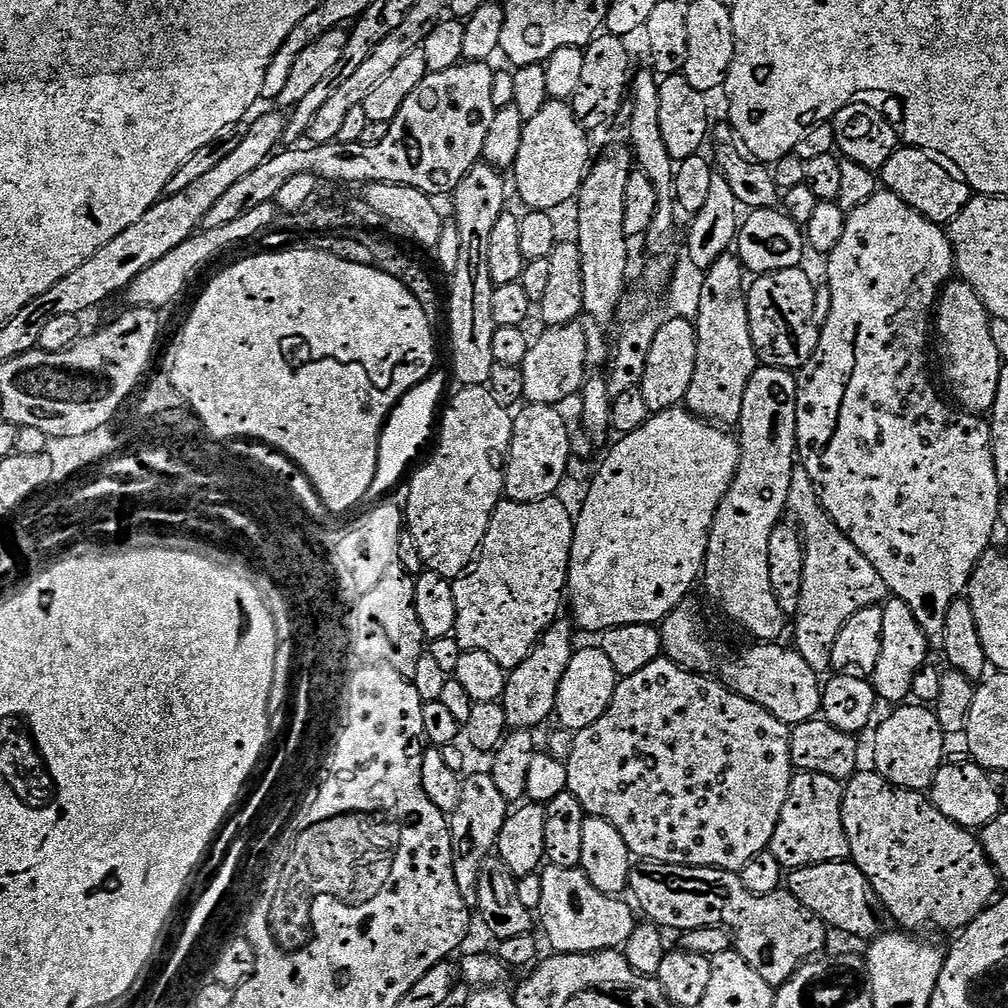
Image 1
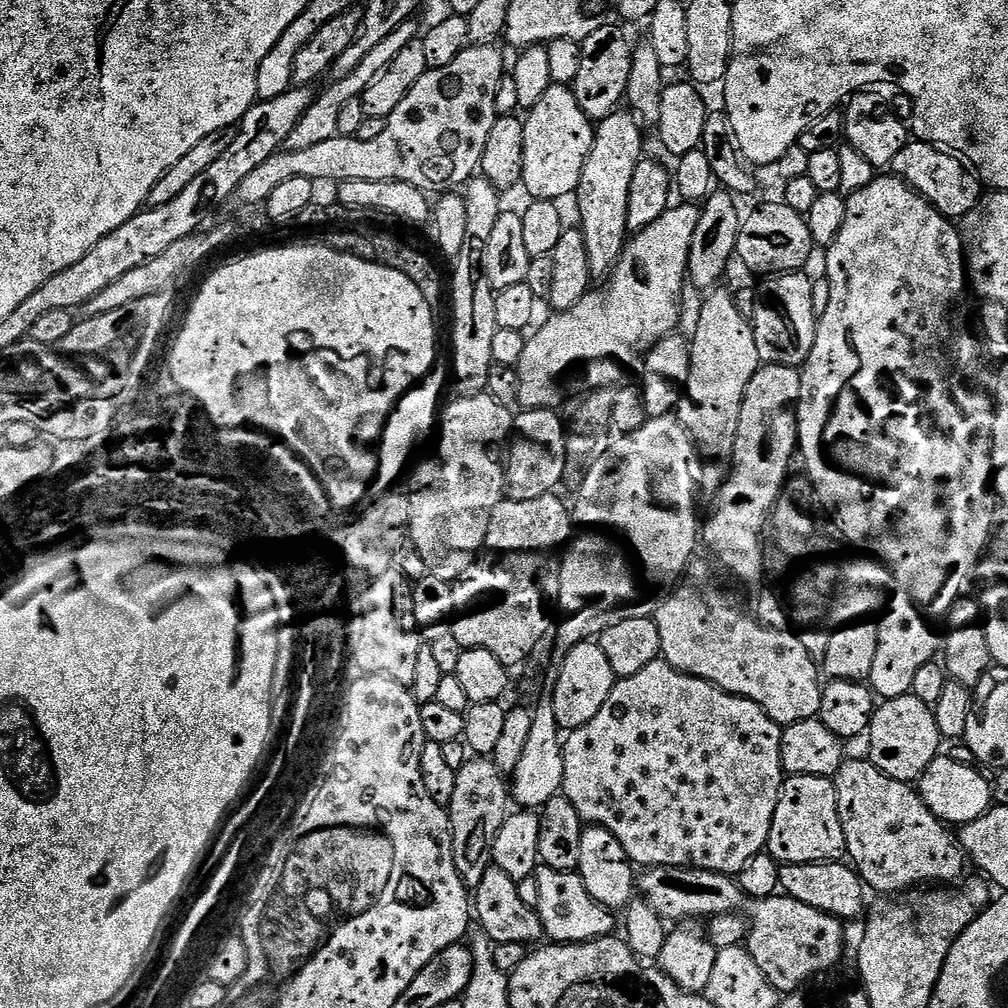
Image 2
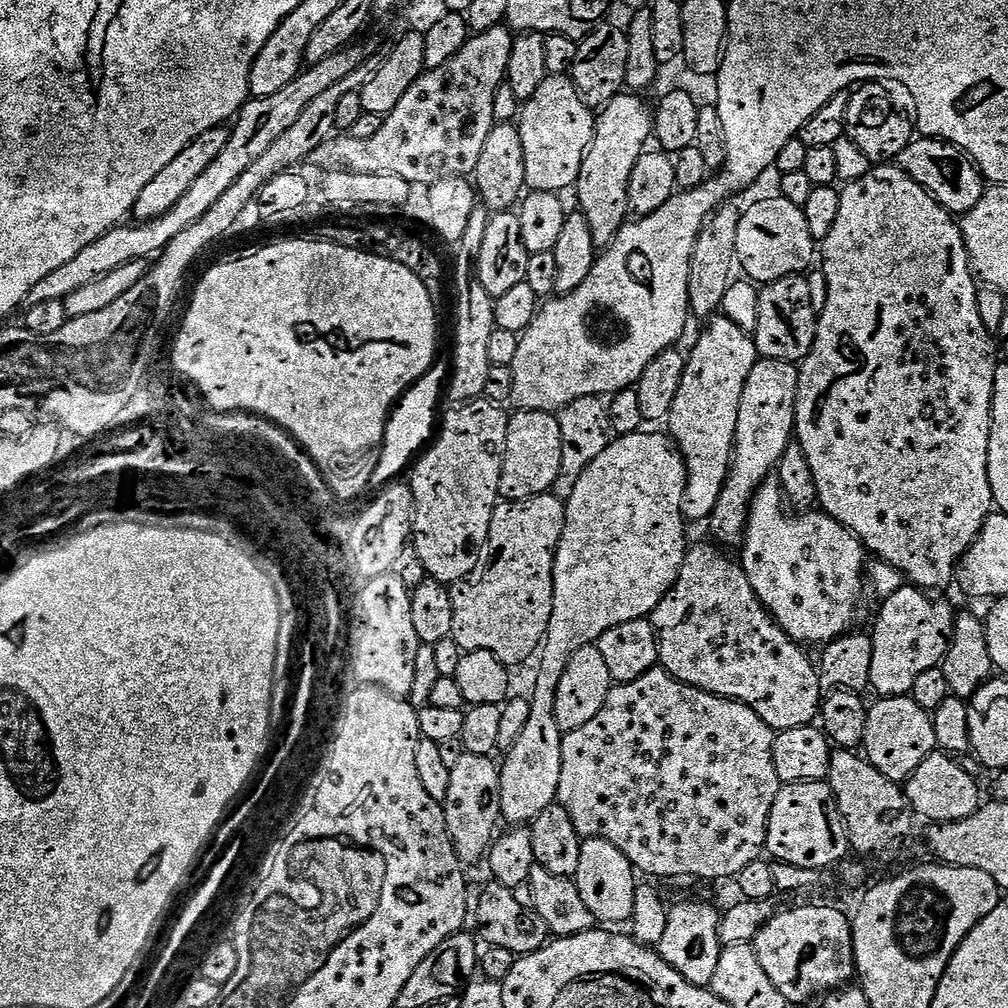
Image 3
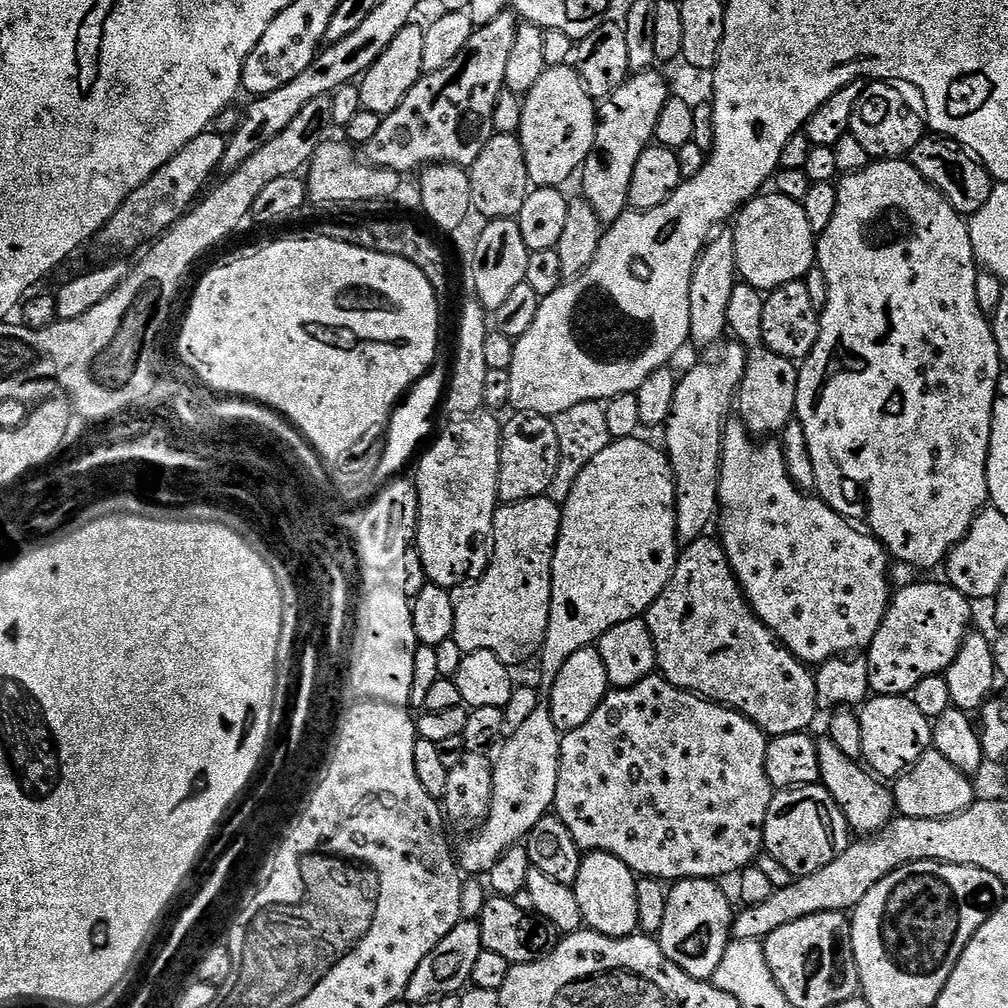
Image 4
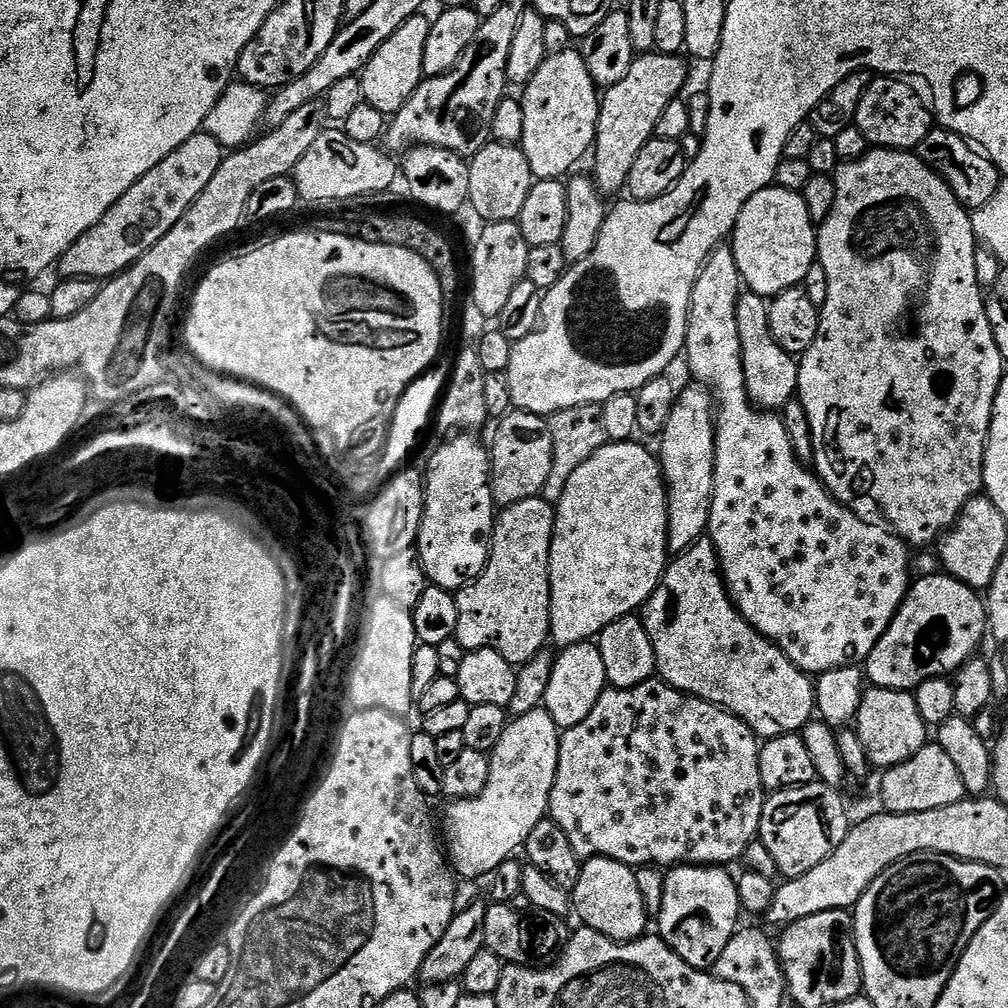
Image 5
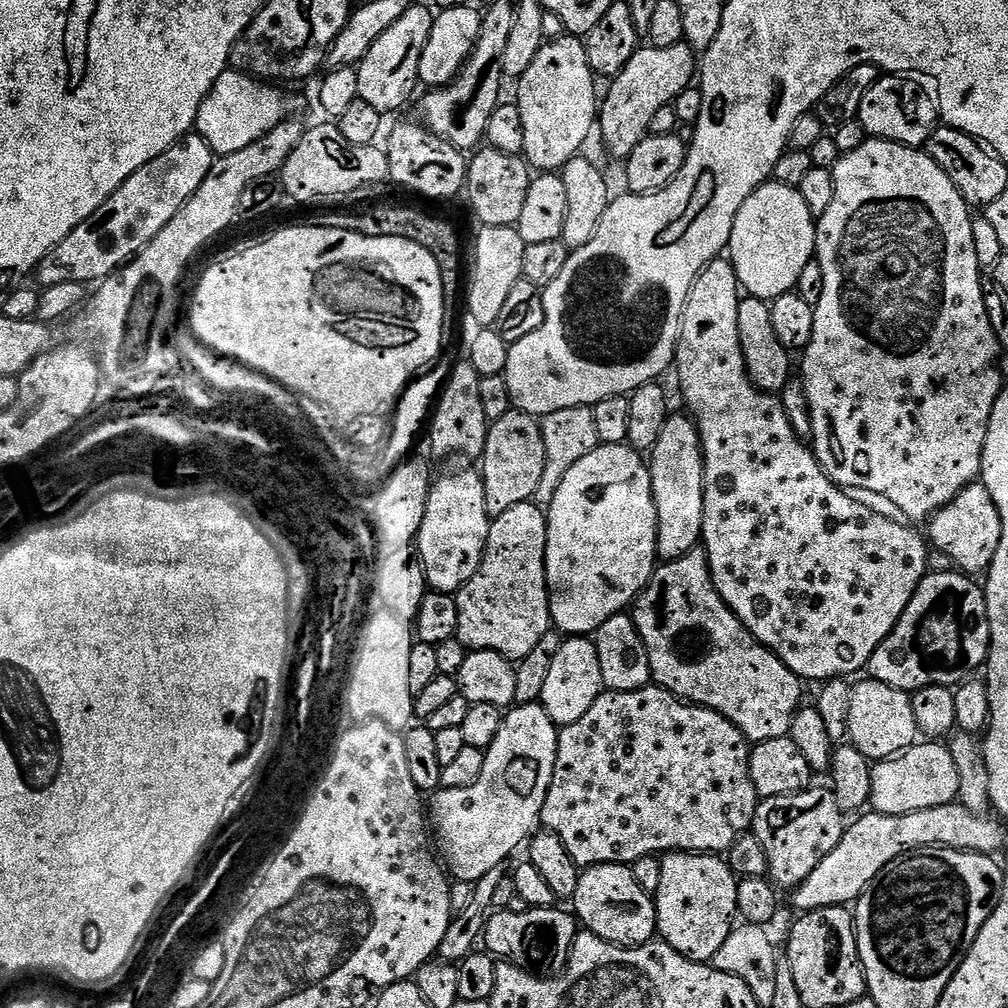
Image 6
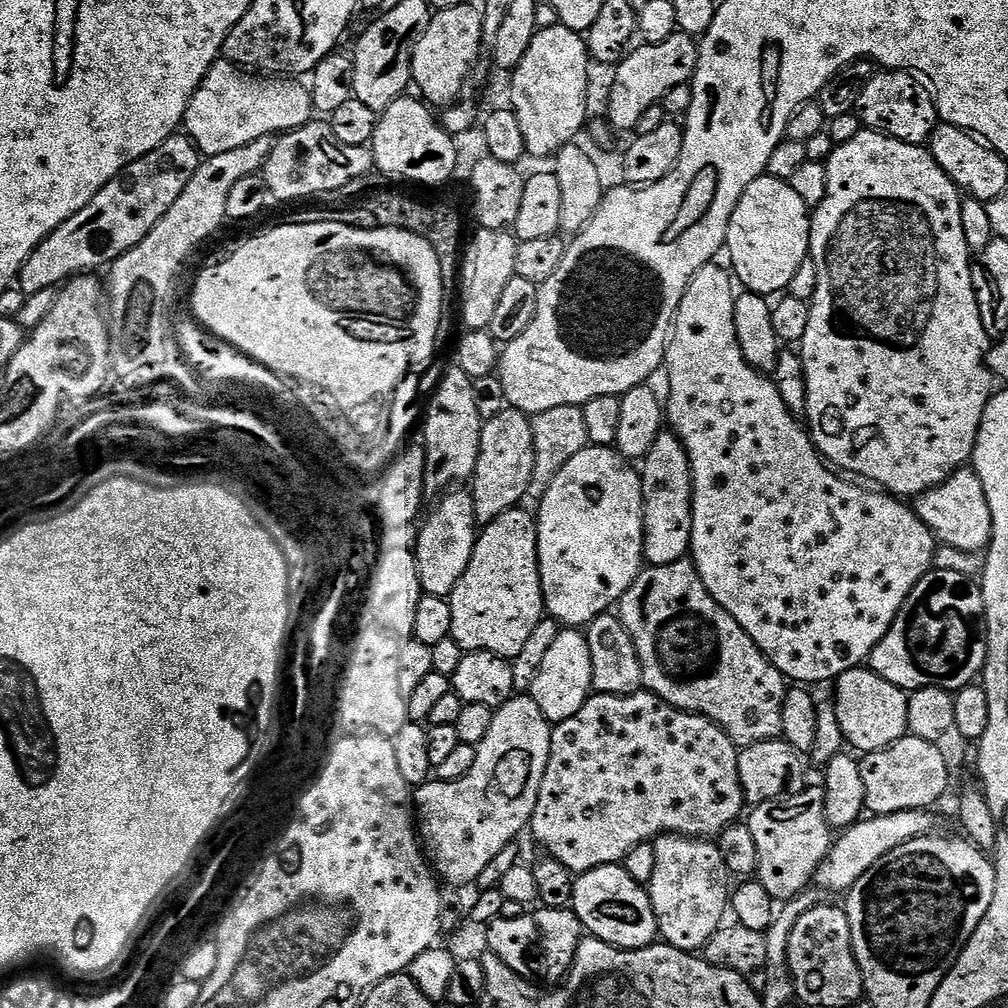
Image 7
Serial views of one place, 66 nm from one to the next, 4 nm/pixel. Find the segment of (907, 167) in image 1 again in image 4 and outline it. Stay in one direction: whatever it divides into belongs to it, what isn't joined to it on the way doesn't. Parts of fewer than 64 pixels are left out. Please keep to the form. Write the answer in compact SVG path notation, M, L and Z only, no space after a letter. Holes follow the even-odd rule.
M926 134L914 146L910 153L910 163L915 166L922 178L939 190L956 211L971 218L982 206L986 206L986 198L990 198L994 181L986 166L977 160L968 149L963 148L957 140L949 140L947 136Z

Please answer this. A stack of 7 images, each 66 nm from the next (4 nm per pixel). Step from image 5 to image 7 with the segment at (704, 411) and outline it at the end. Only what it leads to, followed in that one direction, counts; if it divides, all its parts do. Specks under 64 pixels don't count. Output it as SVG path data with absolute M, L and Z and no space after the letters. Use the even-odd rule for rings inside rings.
M661 431L644 455L639 473L644 495L644 558L653 568L670 566L685 559L692 546L692 463L675 432Z

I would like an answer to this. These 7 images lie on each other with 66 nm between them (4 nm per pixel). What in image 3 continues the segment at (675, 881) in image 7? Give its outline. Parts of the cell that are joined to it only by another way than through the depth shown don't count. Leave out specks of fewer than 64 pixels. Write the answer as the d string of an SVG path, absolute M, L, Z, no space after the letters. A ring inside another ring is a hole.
M684 900L681 904L673 903L668 910L666 934L662 934L662 942L658 946L660 957L671 968L678 970L682 978L691 984L711 985L714 969L720 957L720 918L722 912L718 907L707 904L704 900Z

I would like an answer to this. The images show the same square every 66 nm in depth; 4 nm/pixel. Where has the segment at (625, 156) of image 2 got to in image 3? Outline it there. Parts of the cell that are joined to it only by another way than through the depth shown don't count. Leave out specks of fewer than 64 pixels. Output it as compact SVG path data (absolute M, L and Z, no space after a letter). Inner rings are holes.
M621 94L605 104L596 121L596 132L588 156L574 185L578 210L590 226L597 249L603 250L616 241L616 235L629 219L628 191L634 162L649 147L654 136L654 112L640 94Z

